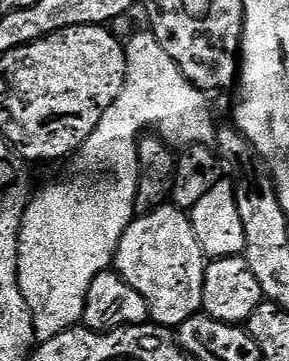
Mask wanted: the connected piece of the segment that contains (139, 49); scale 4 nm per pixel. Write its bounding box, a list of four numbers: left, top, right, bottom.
[16,30,218,340]

